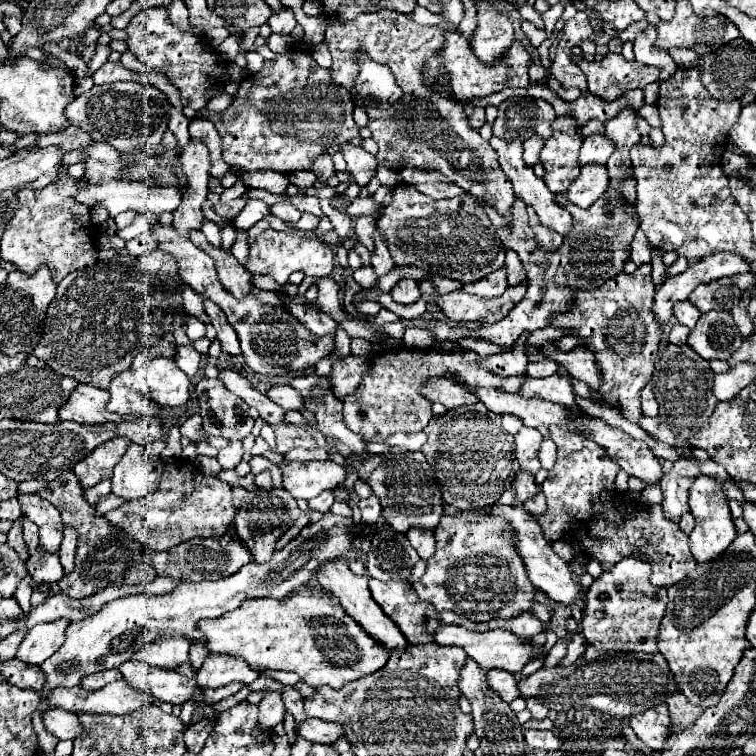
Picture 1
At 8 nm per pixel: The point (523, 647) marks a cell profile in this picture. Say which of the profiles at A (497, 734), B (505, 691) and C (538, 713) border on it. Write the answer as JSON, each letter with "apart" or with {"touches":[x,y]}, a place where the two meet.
{"A":{"touches":[476,663]},"B":{"touches":[499,668]},"C":"apart"}

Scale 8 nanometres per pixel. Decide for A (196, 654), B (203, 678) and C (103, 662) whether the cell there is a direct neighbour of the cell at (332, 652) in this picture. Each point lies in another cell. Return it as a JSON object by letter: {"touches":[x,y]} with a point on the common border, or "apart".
{"A":{"touches":[205,648]},"B":{"touches":[238,659]},"C":{"touches":[242,602]}}

